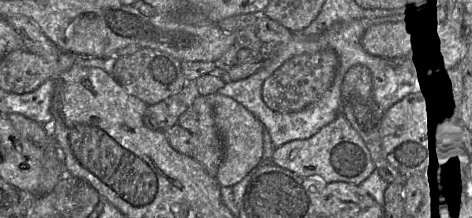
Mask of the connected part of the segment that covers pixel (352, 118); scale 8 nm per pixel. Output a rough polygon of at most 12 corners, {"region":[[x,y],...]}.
{"region":[[352,66],[341,84],[340,114],[359,134],[379,175],[404,185],[384,158],[383,111],[372,76]]}

